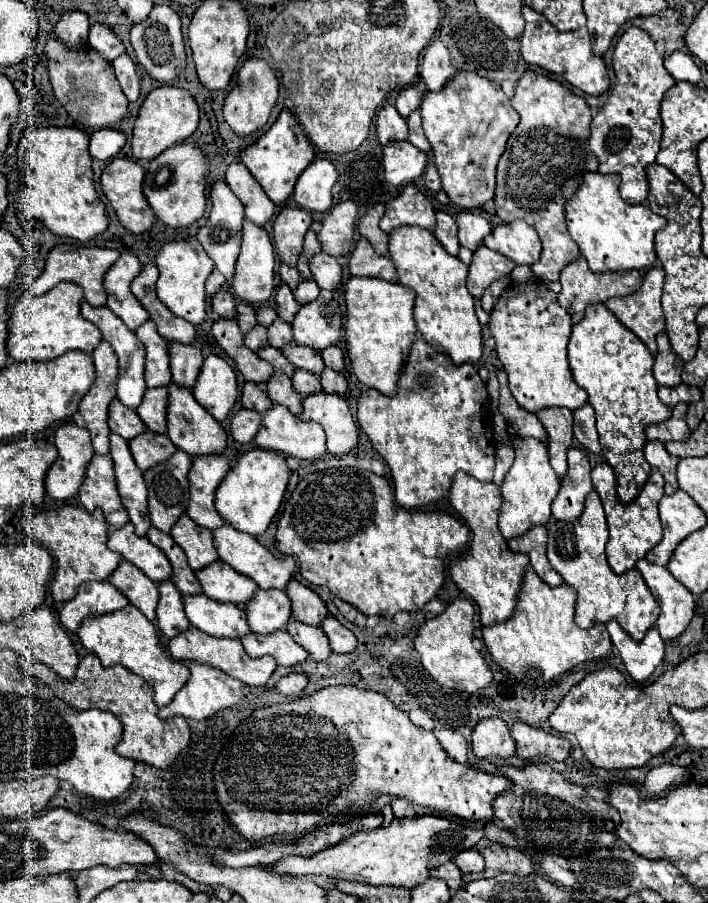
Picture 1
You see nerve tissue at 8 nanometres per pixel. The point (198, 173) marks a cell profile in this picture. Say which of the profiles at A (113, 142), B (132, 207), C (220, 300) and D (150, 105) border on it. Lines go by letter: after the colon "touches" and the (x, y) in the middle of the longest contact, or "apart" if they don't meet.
A: apart
B: touches (145, 198)
C: apart
D: touches (170, 146)

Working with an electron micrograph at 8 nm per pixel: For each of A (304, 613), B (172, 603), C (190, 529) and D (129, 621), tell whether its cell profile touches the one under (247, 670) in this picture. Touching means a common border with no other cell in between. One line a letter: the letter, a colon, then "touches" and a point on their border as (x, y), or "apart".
A: apart
B: touches (177, 634)
C: apart
D: touches (170, 655)

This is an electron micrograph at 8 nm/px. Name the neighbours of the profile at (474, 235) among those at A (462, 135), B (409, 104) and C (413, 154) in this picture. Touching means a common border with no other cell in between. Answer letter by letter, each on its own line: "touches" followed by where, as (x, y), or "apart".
A: touches (470, 210)
B: apart
C: apart

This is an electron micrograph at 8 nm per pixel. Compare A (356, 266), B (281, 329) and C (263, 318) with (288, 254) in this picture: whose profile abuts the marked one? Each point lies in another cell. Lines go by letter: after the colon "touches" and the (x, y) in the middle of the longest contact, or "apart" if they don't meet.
A: apart
B: apart
C: apart

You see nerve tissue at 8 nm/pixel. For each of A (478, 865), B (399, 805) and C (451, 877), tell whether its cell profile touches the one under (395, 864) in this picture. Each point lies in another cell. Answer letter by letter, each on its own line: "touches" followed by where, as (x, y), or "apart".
A: touches (460, 852)
B: touches (405, 816)
C: touches (438, 865)

